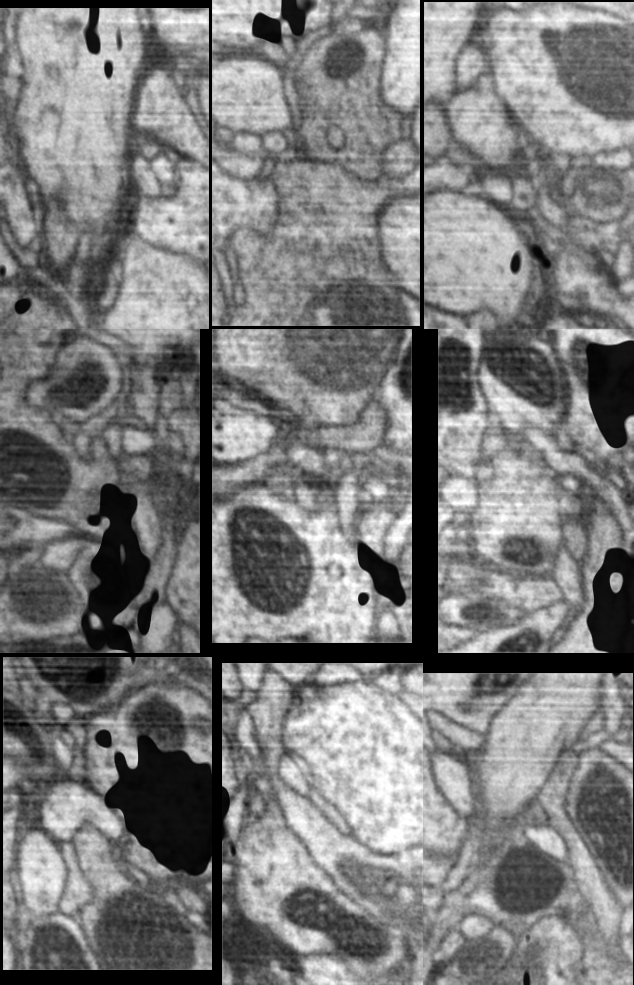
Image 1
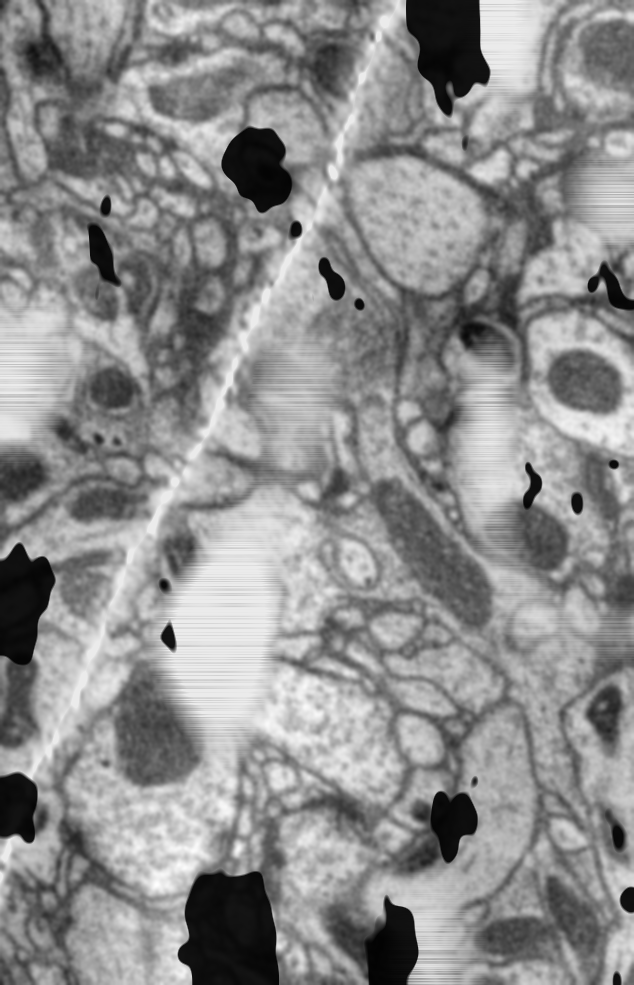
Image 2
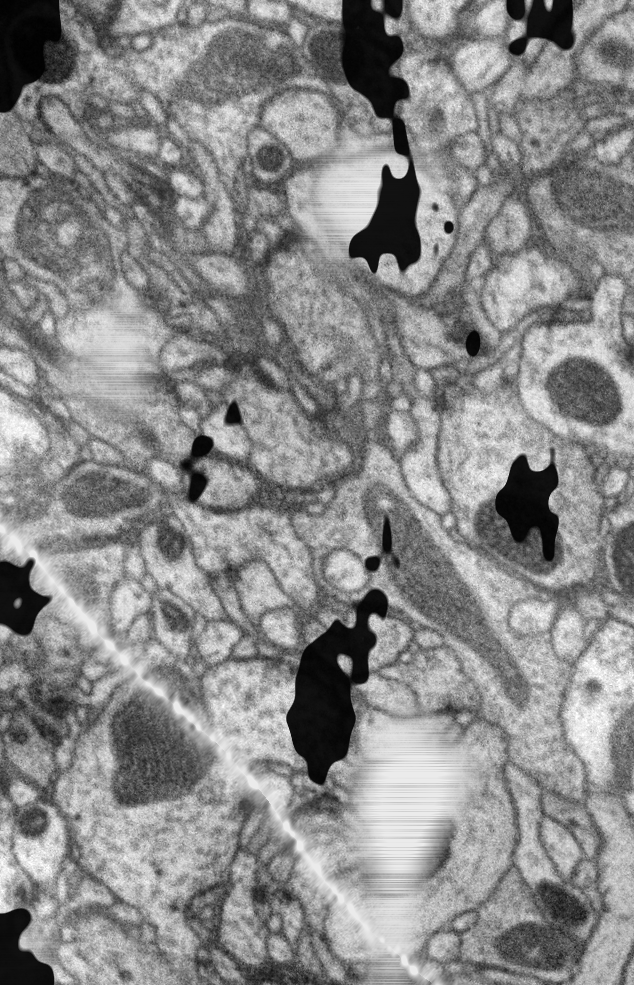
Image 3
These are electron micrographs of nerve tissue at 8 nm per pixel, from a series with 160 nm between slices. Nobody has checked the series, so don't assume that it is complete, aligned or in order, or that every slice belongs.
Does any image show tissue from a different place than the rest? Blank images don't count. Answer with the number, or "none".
none

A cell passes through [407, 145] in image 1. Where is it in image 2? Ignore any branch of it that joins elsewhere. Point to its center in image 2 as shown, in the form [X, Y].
[449, 148]

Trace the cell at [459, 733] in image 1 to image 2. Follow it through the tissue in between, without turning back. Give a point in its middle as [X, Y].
[416, 695]

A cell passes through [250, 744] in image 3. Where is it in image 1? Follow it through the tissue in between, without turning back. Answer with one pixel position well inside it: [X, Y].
[376, 762]

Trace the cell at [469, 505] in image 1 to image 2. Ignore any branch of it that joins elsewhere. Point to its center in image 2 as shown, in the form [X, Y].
[423, 438]

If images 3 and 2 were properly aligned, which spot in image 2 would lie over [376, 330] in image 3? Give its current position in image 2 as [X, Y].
[385, 326]

